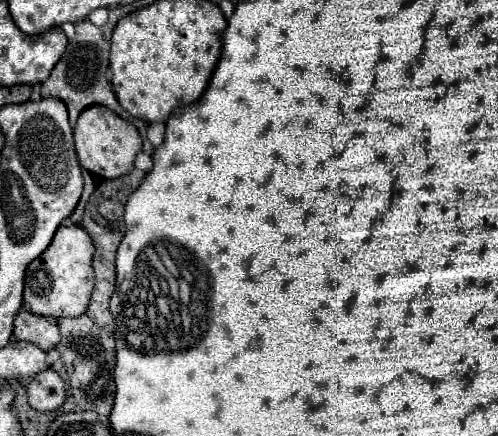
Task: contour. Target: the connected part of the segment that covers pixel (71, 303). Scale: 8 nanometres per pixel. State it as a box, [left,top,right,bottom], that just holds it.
[24,225,92,317]

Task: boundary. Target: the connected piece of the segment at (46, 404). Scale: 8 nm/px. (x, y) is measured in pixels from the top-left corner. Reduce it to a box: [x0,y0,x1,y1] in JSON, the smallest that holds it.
[24,369,66,411]

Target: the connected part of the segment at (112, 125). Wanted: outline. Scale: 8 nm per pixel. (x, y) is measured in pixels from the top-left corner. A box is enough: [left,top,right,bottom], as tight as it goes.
[74,105,142,179]

